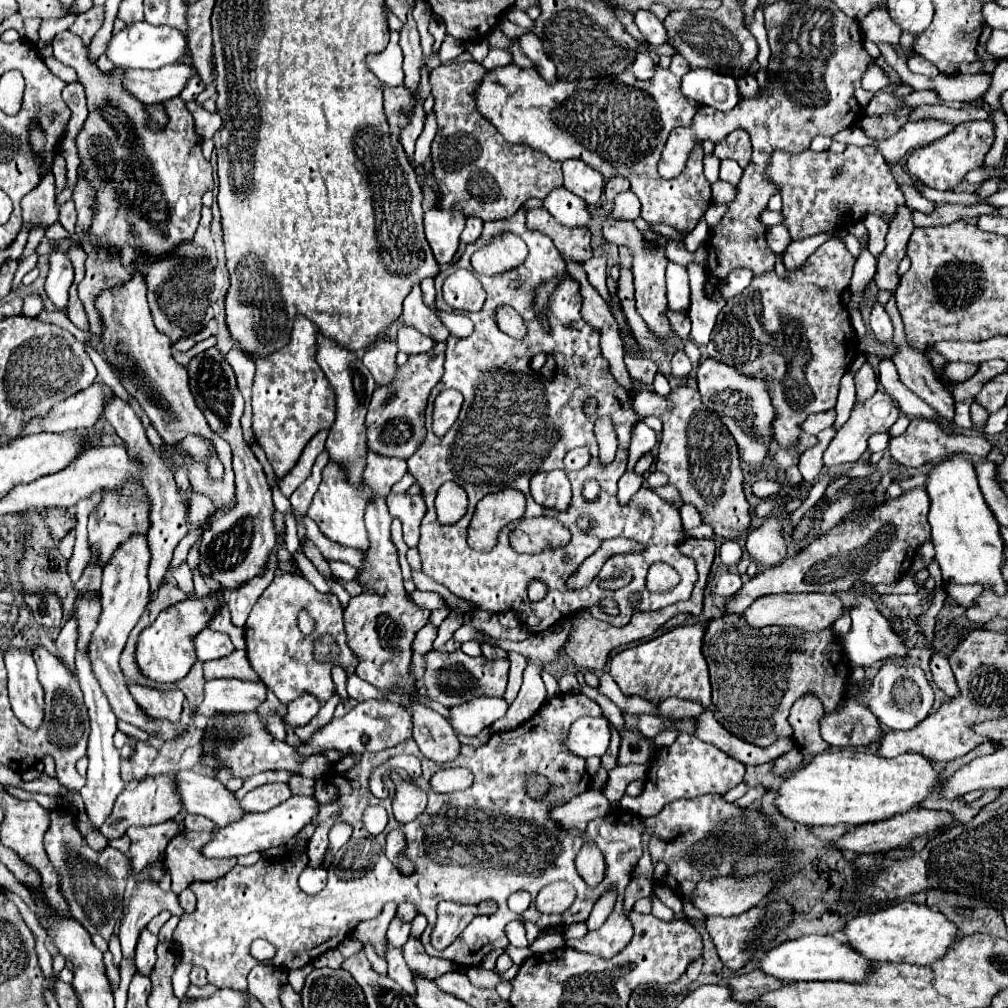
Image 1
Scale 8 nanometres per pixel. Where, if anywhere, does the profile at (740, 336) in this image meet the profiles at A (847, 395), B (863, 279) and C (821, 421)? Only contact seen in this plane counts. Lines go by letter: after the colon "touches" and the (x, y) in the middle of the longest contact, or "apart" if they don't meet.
A: touches (842, 377)
B: touches (852, 273)
C: touches (811, 414)

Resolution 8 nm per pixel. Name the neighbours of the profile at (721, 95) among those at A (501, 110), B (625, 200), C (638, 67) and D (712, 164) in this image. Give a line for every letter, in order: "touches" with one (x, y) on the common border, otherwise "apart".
A: touches (687, 96)
B: apart
C: apart
D: apart

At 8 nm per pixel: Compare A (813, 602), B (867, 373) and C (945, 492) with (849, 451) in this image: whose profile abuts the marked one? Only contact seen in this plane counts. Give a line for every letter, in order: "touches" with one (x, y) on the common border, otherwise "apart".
A: apart
B: touches (869, 398)
C: apart

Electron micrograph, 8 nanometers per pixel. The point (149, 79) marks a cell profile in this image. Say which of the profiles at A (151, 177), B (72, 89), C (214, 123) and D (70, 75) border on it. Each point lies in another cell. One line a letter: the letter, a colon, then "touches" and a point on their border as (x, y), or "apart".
A: touches (129, 92)
B: apart
C: apart
D: apart

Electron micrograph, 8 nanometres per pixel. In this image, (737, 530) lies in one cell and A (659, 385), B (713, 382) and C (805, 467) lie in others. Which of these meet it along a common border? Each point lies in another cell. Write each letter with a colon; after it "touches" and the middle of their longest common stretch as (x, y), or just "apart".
A: touches (661, 394)
B: touches (720, 420)
C: apart

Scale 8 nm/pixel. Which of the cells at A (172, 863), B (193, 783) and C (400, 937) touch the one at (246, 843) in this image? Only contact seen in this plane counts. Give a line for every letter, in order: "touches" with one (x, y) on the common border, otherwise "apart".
A: touches (213, 858)
B: touches (230, 823)
C: apart

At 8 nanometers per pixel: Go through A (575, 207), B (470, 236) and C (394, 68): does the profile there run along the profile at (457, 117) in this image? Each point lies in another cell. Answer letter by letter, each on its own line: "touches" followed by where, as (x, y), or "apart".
A: touches (552, 190)
B: touches (477, 217)
C: apart

